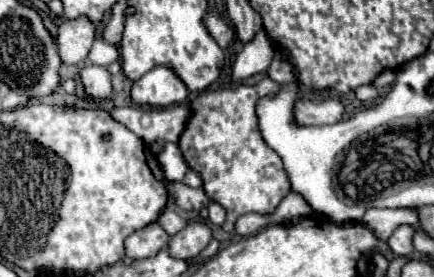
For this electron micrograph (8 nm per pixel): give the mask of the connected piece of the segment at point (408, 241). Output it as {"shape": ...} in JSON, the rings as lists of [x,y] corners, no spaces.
{"shape":[[[397,227],[397,231],[389,237],[387,243],[397,257],[411,257],[415,253],[413,235],[415,235],[415,231],[411,227]]]}

